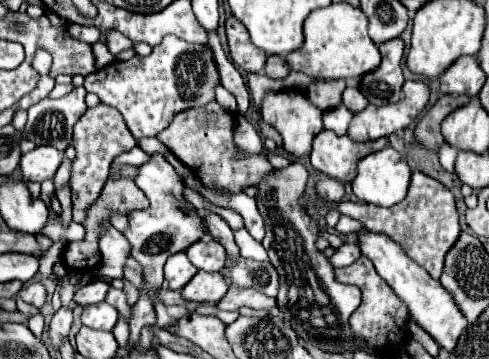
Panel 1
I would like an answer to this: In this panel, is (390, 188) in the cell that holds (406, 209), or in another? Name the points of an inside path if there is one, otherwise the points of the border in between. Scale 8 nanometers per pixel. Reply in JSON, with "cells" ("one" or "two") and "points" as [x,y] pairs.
{"cells":"two","points":[[359,201],[376,204],[377,206],[395,206],[395,204],[398,204],[407,197],[412,171]]}

